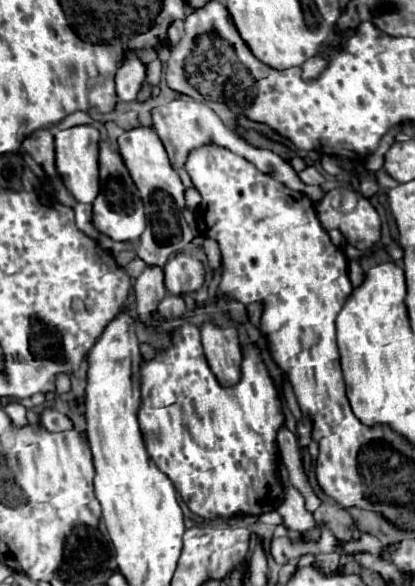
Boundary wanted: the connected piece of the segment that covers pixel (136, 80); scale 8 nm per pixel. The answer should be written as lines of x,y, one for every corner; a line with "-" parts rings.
131,55
131,57
127,57
127,61
123,61
123,65
119,67
119,73
115,77
117,77
115,79
117,97
121,101
135,101
141,91
143,81
147,79
147,67
137,55

